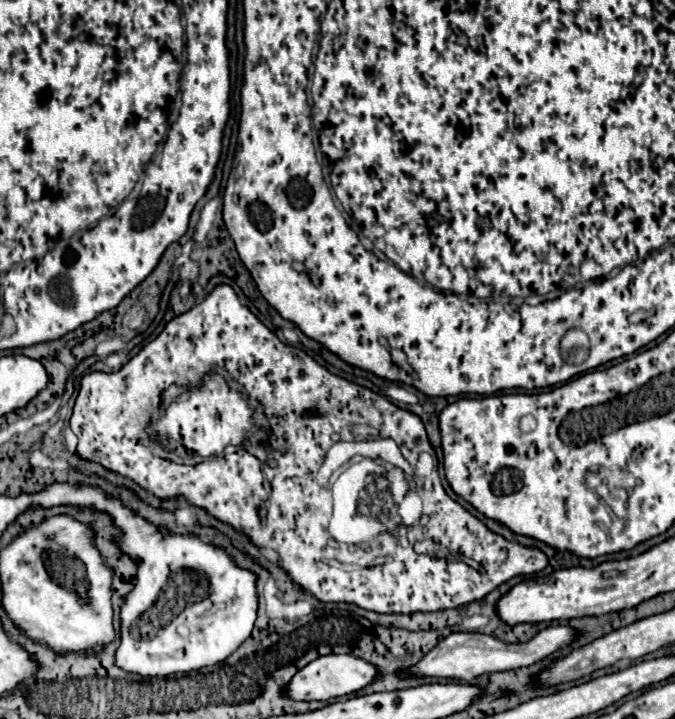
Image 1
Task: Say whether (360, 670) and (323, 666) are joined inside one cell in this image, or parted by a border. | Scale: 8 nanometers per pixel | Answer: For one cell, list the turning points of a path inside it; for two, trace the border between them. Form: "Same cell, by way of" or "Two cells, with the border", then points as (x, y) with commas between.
Same cell, by way of (341, 664)

